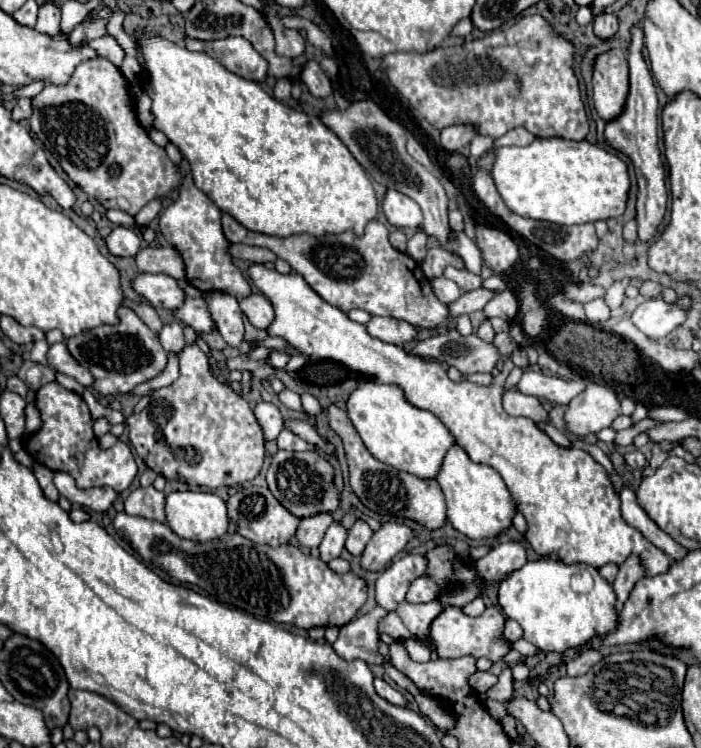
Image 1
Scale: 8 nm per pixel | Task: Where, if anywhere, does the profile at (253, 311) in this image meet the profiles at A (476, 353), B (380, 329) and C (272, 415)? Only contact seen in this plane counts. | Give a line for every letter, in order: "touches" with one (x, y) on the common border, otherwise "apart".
A: apart
B: apart
C: apart

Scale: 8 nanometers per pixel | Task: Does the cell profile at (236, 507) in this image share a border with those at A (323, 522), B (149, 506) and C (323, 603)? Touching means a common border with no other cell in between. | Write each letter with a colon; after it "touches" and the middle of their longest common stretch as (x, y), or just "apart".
A: touches (297, 527)
B: apart
C: touches (260, 543)

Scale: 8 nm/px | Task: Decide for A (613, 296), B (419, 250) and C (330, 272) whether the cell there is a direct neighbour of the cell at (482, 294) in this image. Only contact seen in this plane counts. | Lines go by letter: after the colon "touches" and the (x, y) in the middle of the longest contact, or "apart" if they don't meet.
A: apart
B: apart
C: touches (448, 312)

